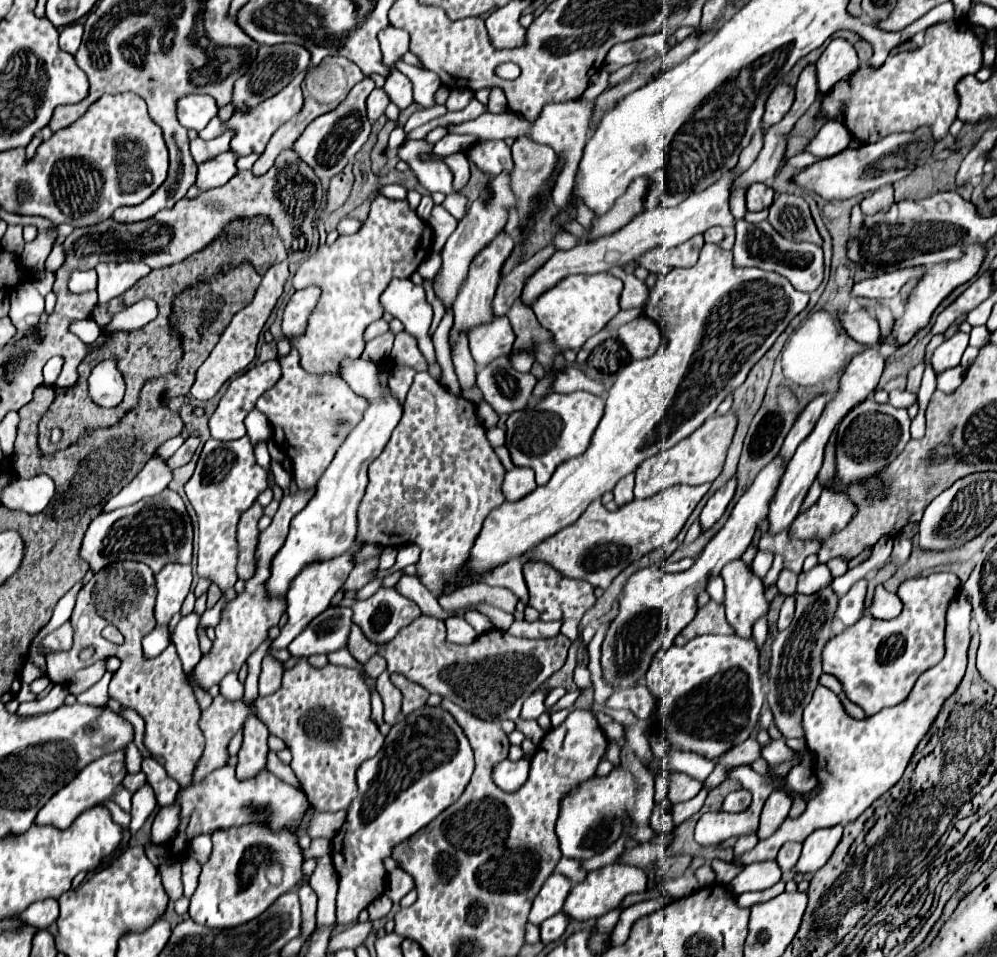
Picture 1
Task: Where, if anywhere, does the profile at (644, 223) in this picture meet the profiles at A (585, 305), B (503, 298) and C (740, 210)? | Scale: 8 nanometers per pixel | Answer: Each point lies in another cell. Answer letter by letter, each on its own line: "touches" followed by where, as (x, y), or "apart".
A: touches (563, 278)
B: touches (535, 272)
C: touches (729, 206)

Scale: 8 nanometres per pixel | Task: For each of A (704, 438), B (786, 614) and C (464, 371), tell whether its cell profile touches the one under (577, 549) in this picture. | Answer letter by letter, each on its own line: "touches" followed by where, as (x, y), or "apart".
A: touches (681, 484)
B: apart
C: apart

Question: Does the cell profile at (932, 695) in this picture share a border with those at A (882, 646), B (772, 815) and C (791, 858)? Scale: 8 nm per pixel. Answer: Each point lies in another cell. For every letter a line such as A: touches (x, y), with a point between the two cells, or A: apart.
A: touches (925, 670)
B: touches (775, 830)
C: touches (784, 843)

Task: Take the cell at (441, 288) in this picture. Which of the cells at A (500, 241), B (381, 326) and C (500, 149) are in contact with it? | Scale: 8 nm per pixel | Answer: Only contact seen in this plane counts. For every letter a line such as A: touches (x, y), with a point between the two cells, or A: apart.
A: touches (469, 264)
B: apart
C: touches (500, 173)

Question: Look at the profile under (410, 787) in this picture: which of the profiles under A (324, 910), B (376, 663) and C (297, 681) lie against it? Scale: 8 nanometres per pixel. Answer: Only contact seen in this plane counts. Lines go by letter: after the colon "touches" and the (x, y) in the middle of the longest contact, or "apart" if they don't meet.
A: touches (337, 886)
B: apart
C: touches (357, 770)

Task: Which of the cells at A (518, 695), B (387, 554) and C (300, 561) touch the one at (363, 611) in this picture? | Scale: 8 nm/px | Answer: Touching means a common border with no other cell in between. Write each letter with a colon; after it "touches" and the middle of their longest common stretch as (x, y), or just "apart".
A: touches (400, 630)
B: apart
C: apart

